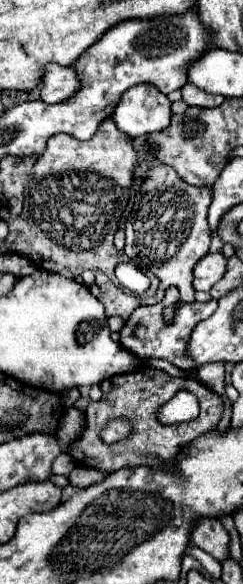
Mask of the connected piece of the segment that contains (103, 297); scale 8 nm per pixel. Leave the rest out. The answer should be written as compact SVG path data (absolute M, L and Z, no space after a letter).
M96 273L96 285L98 285L98 299L104 305L108 317L116 315L126 321L132 315L132 309L136 309L136 305L140 305L136 301L136 297L122 295L122 291L116 289L116 285L102 273Z

